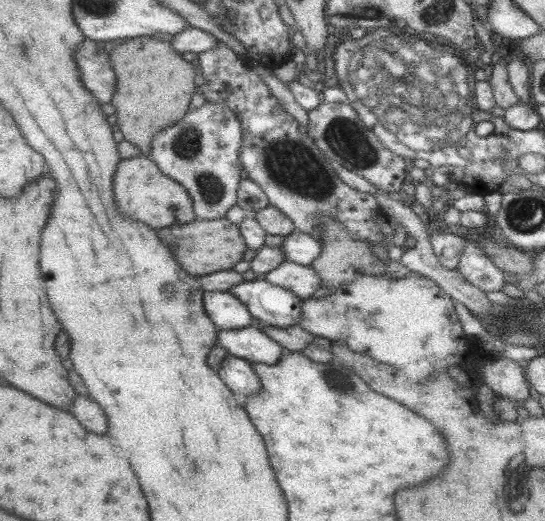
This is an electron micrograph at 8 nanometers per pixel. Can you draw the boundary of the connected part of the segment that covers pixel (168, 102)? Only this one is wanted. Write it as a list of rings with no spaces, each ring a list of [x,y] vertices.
[[[149,36],[132,38],[115,46],[109,52],[109,61],[116,75],[116,90],[110,100],[114,107],[112,124],[121,131],[123,140],[137,147],[142,156],[148,157],[155,134],[178,122],[188,111],[195,87],[193,78],[198,71],[168,42]]]

